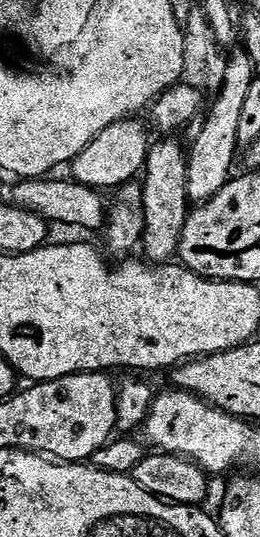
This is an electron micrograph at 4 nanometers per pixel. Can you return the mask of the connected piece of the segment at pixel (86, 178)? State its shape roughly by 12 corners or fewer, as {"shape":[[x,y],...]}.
{"shape":[[128,117],[101,129],[71,160],[70,178],[96,189],[146,168],[148,124]]}

